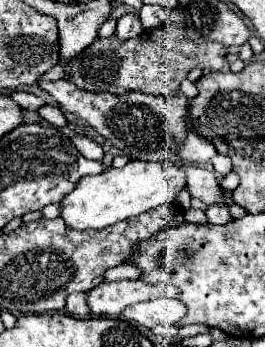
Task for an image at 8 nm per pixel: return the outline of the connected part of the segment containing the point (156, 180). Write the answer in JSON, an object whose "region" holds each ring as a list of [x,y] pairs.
{"region":[[[133,159],[121,169],[107,169],[101,175],[83,177],[77,189],[61,203],[61,217],[71,229],[103,229],[117,221],[137,217],[145,211],[171,203],[185,189],[187,177],[173,161],[139,161]]]}

